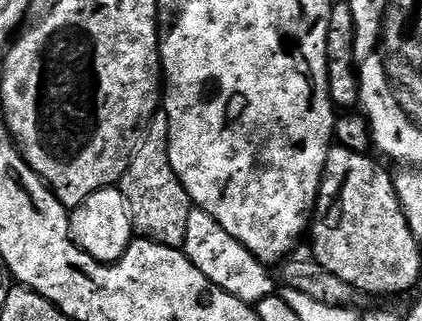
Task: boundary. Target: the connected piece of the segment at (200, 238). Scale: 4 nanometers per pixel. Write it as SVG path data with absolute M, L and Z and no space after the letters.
M193 209L190 213L190 221L186 223L186 241L184 242L183 252L187 255L188 260L193 263L201 273L206 276L211 283L218 285L226 293L238 297L238 301L255 305L261 303L266 297L277 294L278 283L272 280L272 275L267 266L246 249L210 213Z

